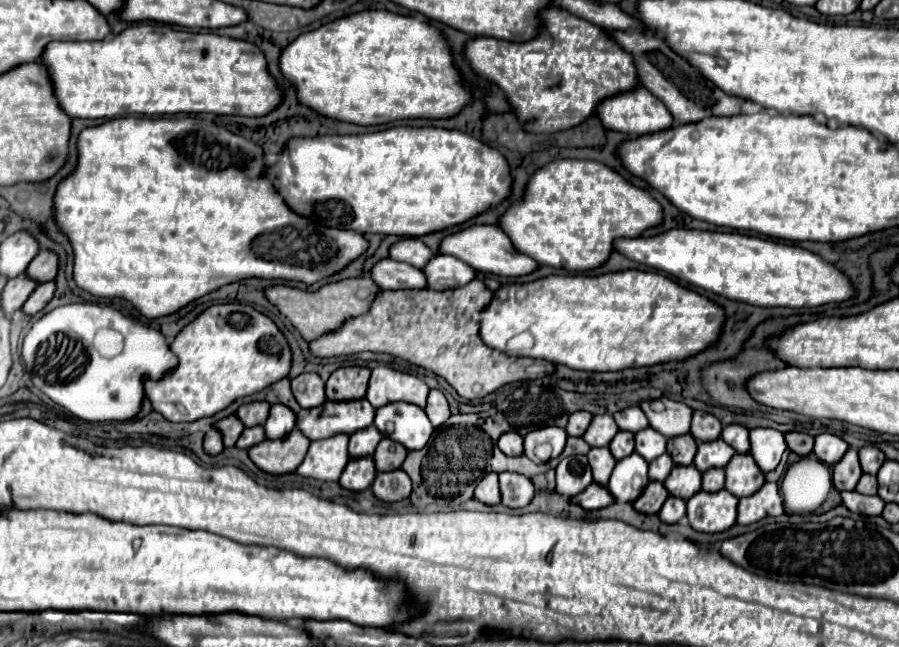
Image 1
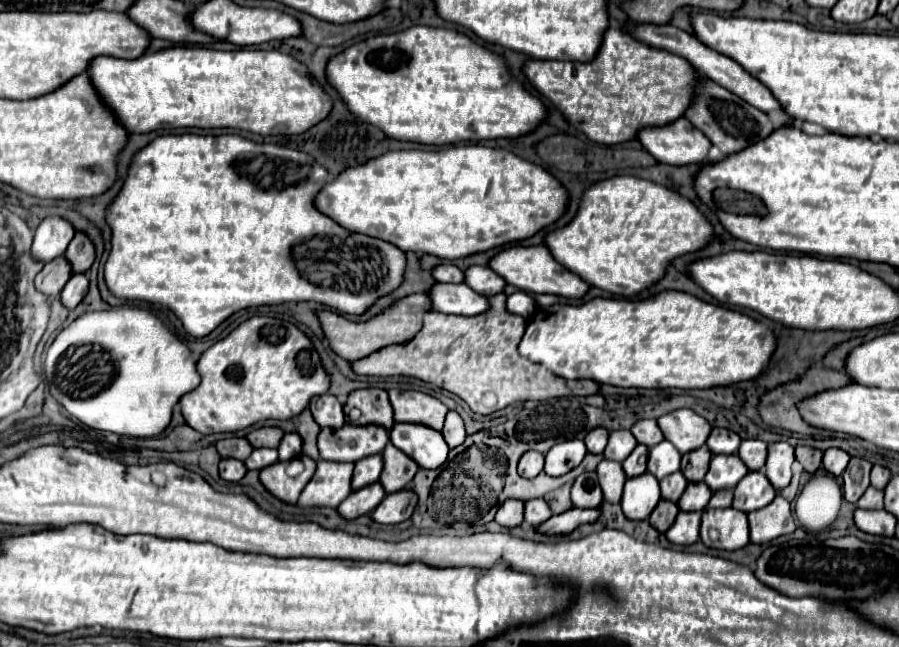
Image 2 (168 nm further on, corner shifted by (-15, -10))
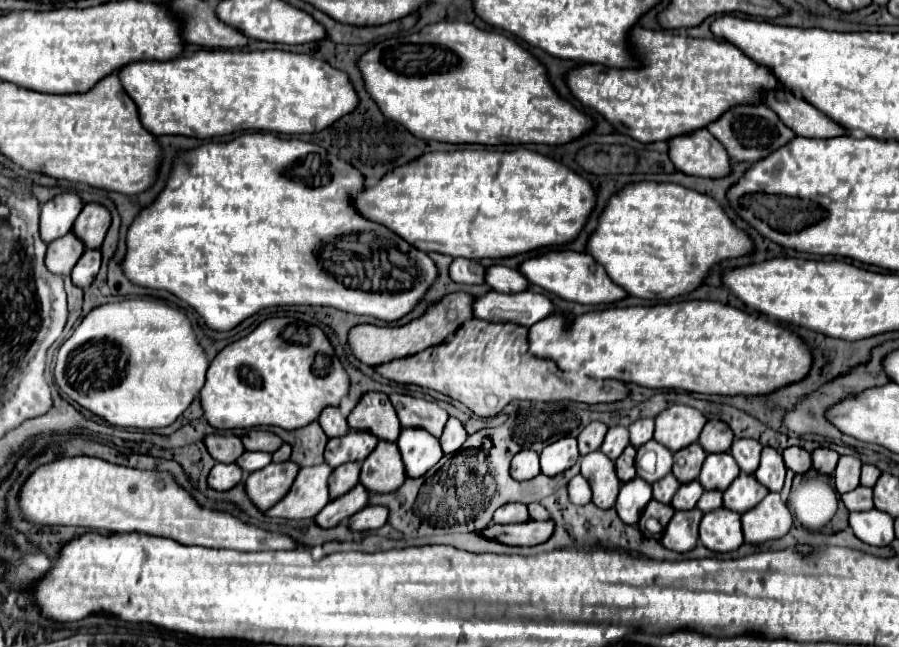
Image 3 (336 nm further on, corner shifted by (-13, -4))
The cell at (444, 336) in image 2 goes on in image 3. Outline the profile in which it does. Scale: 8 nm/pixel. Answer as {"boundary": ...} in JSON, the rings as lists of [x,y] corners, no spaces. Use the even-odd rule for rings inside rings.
{"boundary":[[[475,317],[455,329],[443,343],[431,345],[417,355],[381,363],[375,367],[375,371],[391,381],[415,383],[459,399],[479,417],[497,415],[515,399],[613,403],[623,399],[629,391],[627,383],[615,379],[575,377],[575,381],[567,381],[565,373],[555,363],[533,357],[527,351],[527,327],[517,323],[491,323]]]}

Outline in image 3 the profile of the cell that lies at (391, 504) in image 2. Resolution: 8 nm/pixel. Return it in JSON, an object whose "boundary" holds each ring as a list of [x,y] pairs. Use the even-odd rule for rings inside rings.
{"boundary":[[[367,505],[365,509],[357,511],[351,519],[349,525],[355,531],[369,531],[369,529],[379,529],[387,523],[389,509],[385,505]]]}

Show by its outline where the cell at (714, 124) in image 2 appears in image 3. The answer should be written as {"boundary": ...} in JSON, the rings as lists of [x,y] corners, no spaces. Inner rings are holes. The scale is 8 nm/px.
{"boundary":[[[761,103],[733,105],[719,119],[709,123],[707,129],[713,137],[717,137],[723,143],[723,147],[727,149],[731,159],[747,161],[747,163],[757,161],[761,157],[767,157],[773,149],[779,149],[781,145],[785,145],[785,141],[793,139],[793,135],[795,135],[789,127],[785,127],[781,123],[781,119],[771,109],[767,109]]]}

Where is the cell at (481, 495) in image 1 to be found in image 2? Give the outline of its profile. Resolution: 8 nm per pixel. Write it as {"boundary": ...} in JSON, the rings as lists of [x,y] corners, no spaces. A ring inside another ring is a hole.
{"boundary":[[[515,499],[505,501],[499,507],[499,511],[495,515],[495,521],[499,525],[503,525],[503,527],[509,527],[509,529],[521,525],[523,523],[523,503],[521,501],[515,501]]]}

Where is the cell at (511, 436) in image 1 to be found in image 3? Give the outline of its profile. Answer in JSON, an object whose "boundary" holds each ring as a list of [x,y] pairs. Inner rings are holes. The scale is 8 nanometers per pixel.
{"boundary":[[[523,449],[519,451],[513,461],[511,461],[511,477],[517,481],[525,481],[525,479],[533,479],[535,475],[539,475],[539,455],[531,449]]]}

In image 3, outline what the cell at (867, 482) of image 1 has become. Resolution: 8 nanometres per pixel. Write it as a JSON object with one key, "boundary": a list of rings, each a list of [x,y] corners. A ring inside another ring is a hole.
{"boundary":[[[859,485],[857,489],[841,495],[845,507],[849,511],[869,511],[873,509],[873,489]]]}

